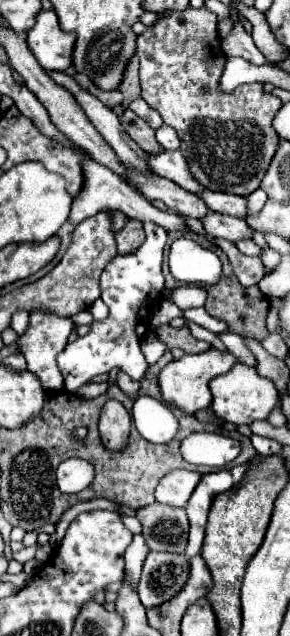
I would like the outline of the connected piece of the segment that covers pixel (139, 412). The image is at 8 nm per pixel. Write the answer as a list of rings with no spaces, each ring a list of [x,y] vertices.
[[[141,396],[135,401],[131,416],[139,434],[155,444],[167,444],[177,434],[177,418],[163,402],[150,396]]]

